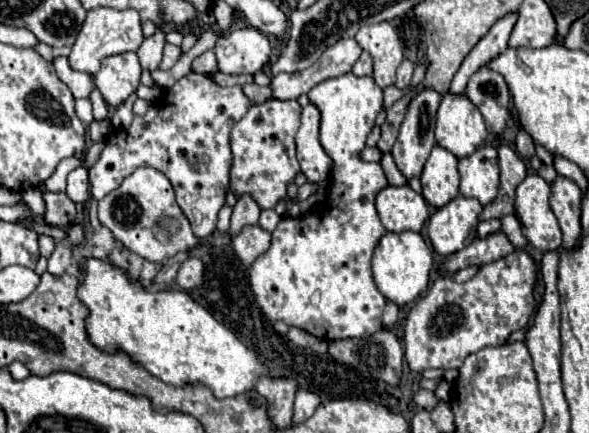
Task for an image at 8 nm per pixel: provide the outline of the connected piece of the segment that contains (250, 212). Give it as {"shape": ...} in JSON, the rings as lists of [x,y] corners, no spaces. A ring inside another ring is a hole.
{"shape":[[[240,196],[234,210],[232,210],[232,222],[230,222],[230,236],[238,236],[238,232],[244,226],[256,224],[260,220],[260,208],[252,200],[252,196]]]}

